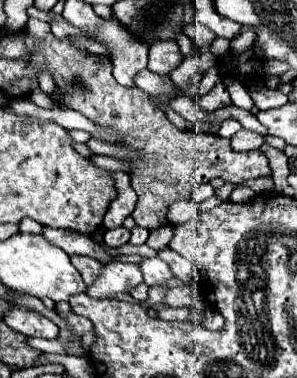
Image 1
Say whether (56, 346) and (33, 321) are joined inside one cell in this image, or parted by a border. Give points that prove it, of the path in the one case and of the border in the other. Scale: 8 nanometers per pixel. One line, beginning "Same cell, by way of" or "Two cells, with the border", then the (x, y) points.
Two cells, with the border (27, 337), (39, 337), (46, 338), (49, 340), (57, 339)

